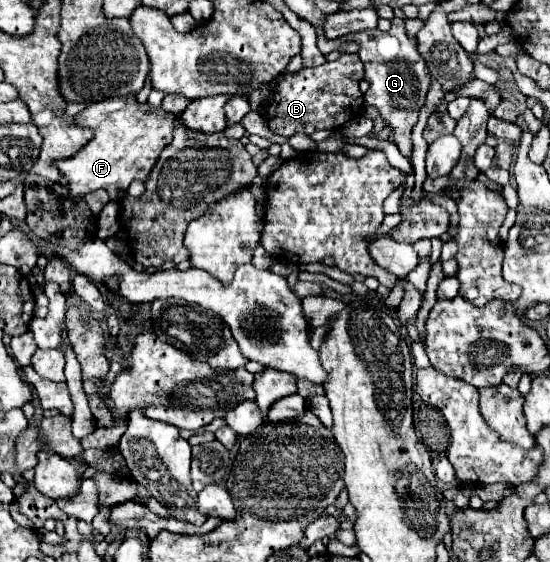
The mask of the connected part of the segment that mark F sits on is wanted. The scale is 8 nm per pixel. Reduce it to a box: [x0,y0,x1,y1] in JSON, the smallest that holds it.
[56,95,176,201]

